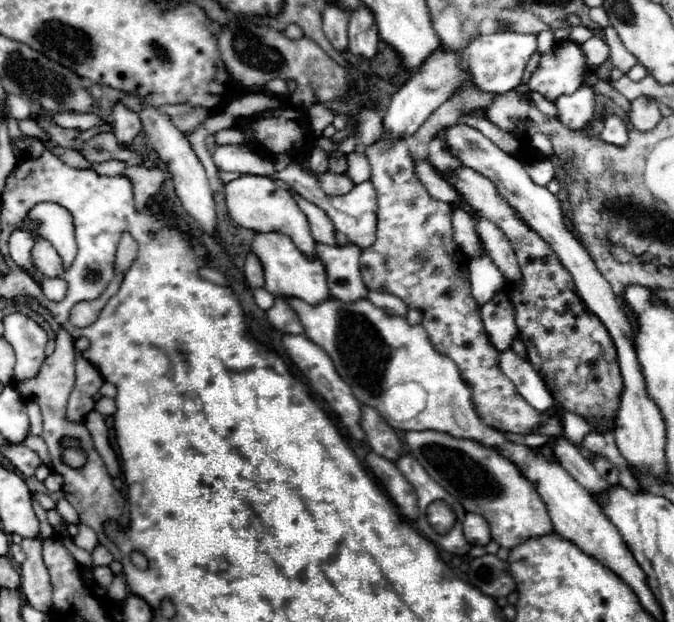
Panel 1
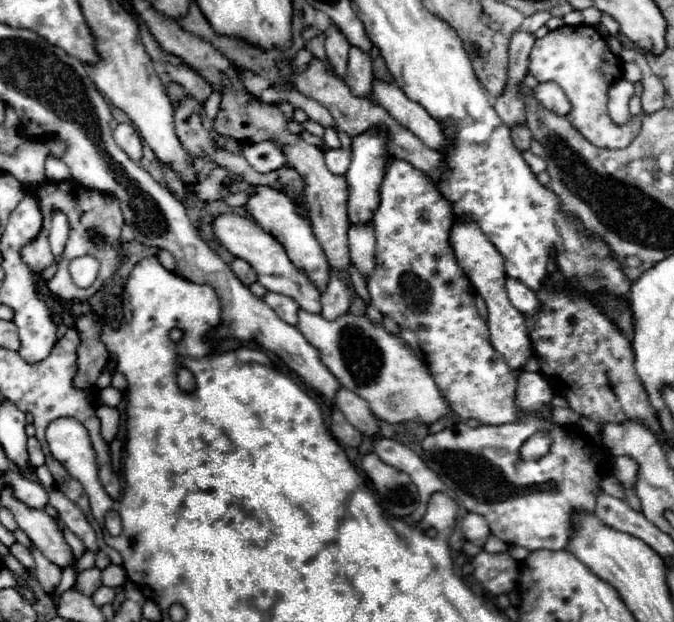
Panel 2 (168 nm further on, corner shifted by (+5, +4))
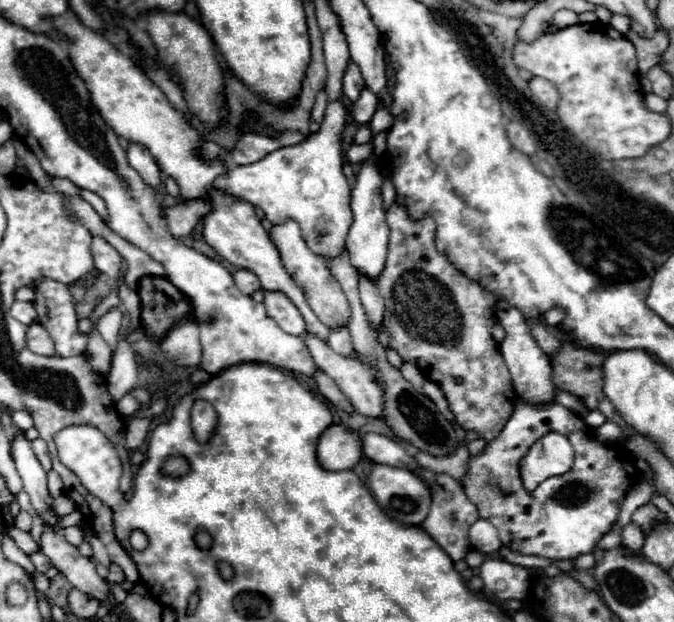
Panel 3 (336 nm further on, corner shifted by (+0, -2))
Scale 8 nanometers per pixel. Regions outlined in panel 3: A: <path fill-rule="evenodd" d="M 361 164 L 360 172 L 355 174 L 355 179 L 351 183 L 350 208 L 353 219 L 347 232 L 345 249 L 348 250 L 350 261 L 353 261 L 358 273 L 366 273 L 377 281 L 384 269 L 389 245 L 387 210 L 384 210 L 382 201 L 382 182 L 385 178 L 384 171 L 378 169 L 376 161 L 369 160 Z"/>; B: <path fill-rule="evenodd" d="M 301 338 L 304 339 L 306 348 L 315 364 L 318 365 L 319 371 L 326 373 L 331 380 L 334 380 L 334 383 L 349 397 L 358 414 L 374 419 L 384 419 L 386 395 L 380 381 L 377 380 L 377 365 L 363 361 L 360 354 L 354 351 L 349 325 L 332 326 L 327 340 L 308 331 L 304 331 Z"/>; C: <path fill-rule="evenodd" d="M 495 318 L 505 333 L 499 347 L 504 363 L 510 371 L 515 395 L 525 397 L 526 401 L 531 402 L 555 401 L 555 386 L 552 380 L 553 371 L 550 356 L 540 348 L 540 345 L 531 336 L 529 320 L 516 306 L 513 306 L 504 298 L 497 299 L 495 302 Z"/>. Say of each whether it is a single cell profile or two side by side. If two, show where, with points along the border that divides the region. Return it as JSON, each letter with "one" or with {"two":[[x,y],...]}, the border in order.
{"A":"one","B":{"two":[[327,340],[327,343],[338,353],[348,355],[353,351]]},"C":"one"}

